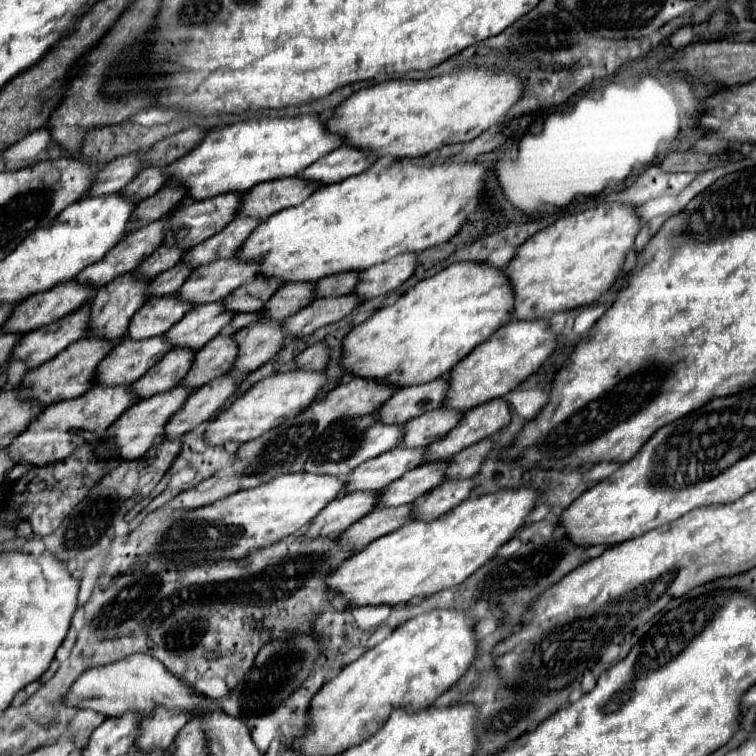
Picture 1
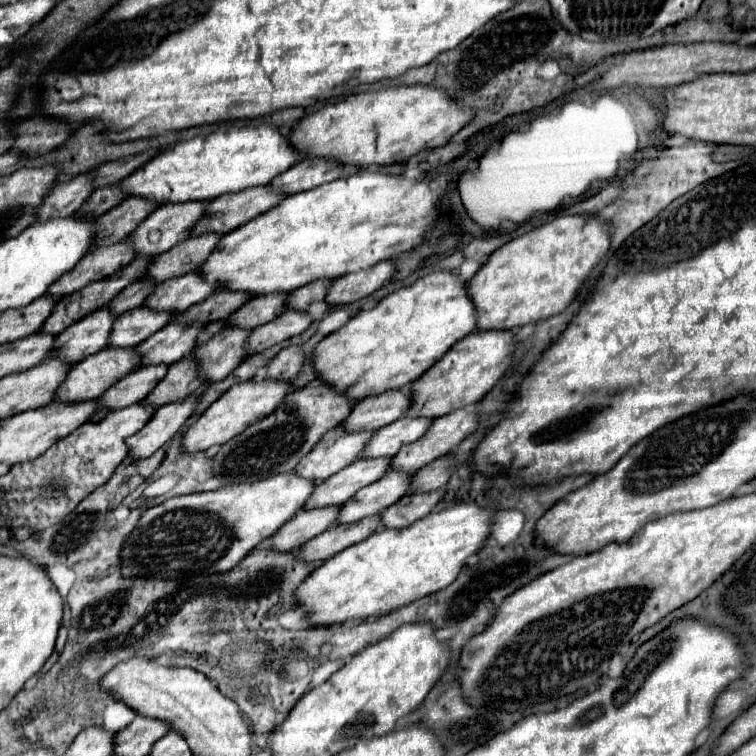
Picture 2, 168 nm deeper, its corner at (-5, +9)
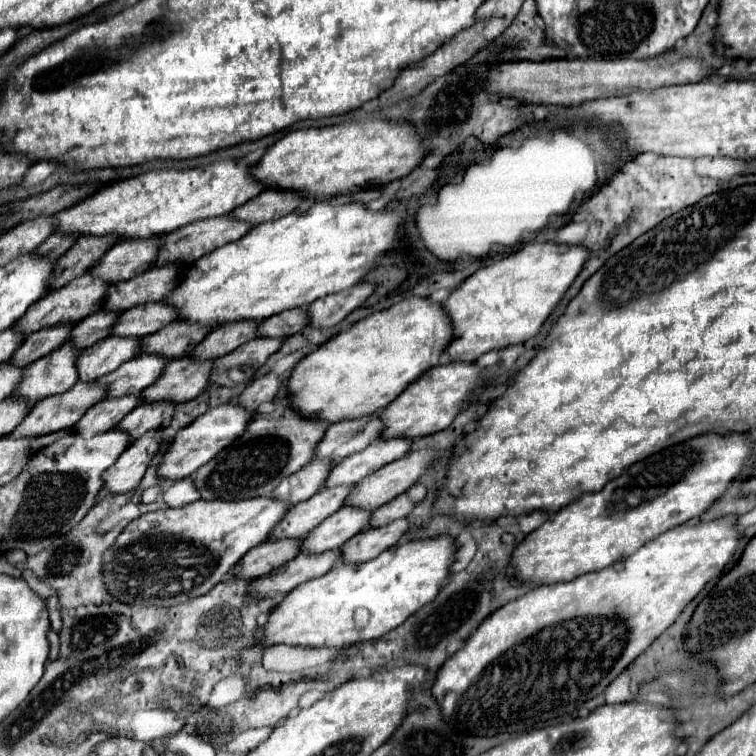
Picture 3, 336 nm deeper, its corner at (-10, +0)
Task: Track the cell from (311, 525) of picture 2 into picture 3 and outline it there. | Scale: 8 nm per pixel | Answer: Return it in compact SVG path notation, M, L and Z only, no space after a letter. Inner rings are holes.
M270 539L262 545L250 549L236 569L236 577L250 577L258 579L278 565L284 565L286 561L298 557L302 553L302 539Z

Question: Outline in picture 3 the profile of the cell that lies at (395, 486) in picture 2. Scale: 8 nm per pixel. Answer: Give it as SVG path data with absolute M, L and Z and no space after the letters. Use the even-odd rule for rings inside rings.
M342 507L306 537L306 551L324 553L326 549L340 549L350 537L368 527L372 513L372 509Z

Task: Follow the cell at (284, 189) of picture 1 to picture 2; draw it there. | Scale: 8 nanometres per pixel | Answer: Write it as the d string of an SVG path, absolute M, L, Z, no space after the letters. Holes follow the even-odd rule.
M269 186L249 188L245 192L219 196L207 204L203 218L193 226L191 236L201 236L205 232L231 232L245 222L257 218L269 208L277 206L285 196L273 192Z

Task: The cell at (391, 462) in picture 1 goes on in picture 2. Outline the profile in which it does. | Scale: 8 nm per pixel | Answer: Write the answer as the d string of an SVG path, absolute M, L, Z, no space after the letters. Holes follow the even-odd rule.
M371 458L371 460L355 460L349 468L333 474L331 478L317 484L313 496L305 502L305 510L309 508L327 508L329 504L347 502L357 490L377 482L389 470L391 458Z

